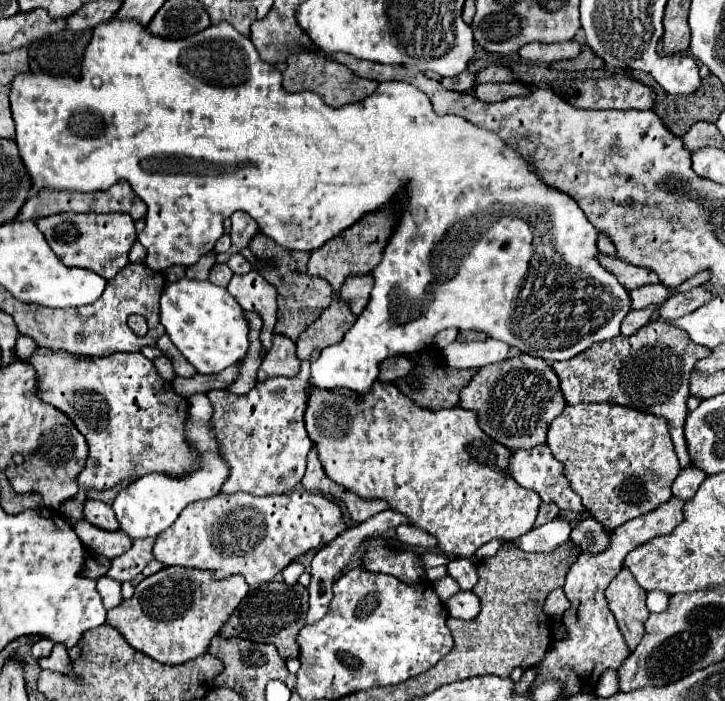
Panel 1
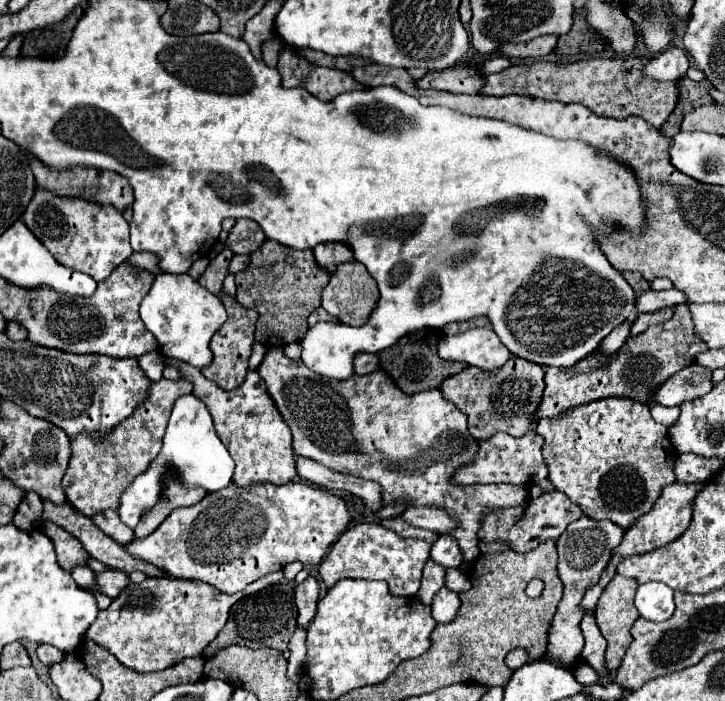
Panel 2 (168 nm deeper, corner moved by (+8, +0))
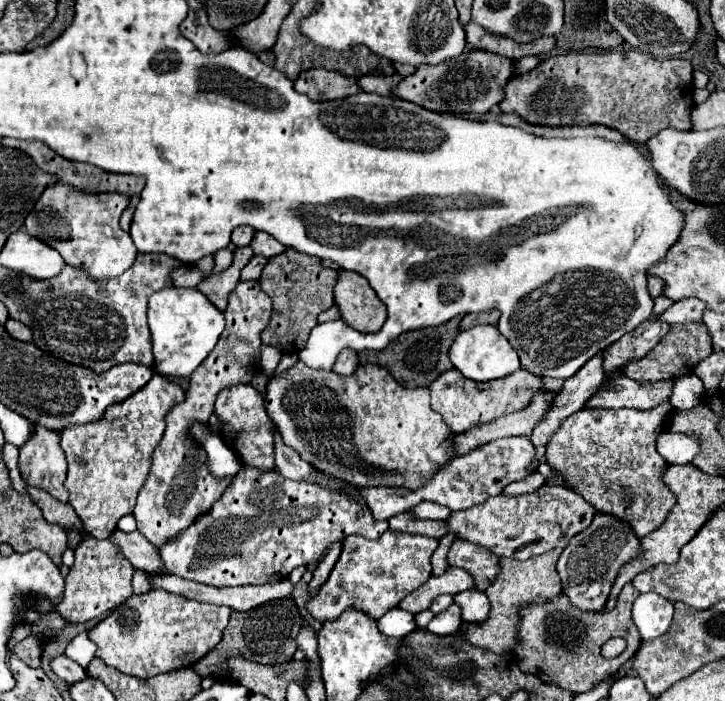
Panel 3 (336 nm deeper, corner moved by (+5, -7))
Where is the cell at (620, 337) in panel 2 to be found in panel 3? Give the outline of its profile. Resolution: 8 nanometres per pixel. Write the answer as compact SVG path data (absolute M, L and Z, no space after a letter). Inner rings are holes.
M601 354L593 356L575 376L571 376L571 380L565 380L561 388L563 396L559 396L559 404L551 408L551 416L547 416L547 420L543 420L543 424L539 424L539 428L535 428L535 432L531 434L531 440L535 440L539 452L539 460L543 460L545 456L545 444L551 432L555 432L567 416L581 410L605 380L607 380L607 372L603 368Z

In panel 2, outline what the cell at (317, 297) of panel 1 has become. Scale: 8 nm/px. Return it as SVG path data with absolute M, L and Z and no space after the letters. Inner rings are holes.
M268 239L256 253L250 255L250 265L242 273L236 273L238 303L254 307L260 313L256 323L256 341L266 347L300 343L308 329L306 319L316 307L320 307L322 289L328 285L328 279L330 273L316 265L312 251L296 251Z

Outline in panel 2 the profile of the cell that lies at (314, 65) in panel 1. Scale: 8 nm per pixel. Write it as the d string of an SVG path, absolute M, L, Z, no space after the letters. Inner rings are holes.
M286 47L280 53L278 61L278 71L282 75L282 85L284 87L298 87L302 85L308 93L312 93L320 101L330 101L332 97L352 91L352 89L362 89L356 79L340 69L328 69L328 67L314 67L306 59L296 57L296 53Z

